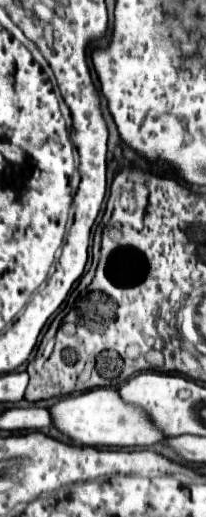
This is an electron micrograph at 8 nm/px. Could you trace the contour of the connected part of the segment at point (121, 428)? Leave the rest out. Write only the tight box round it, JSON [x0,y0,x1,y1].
[47,388,165,448]

